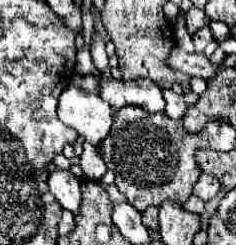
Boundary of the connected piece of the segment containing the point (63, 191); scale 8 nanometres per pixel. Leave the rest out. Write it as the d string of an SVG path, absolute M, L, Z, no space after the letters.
M52 170L48 178L50 192L56 196L60 206L64 210L70 210L72 214L80 208L80 180L70 170Z

